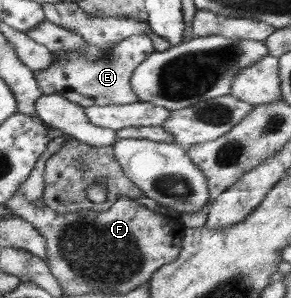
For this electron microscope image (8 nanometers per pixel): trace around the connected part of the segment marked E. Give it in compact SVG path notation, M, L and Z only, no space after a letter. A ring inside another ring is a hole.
M134 34L102 49L100 46L86 44L78 50L52 52L50 65L33 73L33 77L42 94L60 95L82 107L136 103L140 101L140 97L132 91L130 77L134 69L137 69L152 52L154 45L146 34Z

